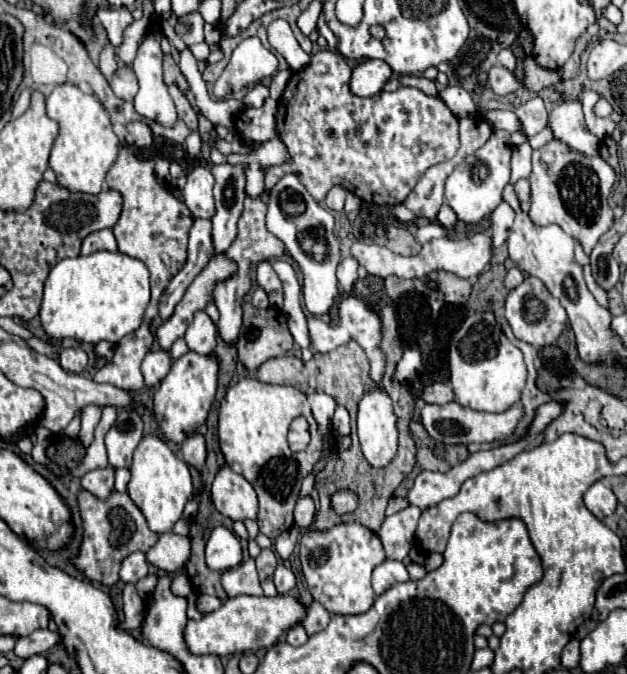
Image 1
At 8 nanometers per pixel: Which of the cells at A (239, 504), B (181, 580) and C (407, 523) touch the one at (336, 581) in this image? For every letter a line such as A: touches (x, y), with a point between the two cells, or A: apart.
A: apart
B: apart
C: touches (382, 545)

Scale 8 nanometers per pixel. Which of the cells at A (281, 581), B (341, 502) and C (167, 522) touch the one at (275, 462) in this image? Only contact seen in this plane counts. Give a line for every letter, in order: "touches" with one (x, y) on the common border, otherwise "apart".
A: apart
B: apart
C: apart

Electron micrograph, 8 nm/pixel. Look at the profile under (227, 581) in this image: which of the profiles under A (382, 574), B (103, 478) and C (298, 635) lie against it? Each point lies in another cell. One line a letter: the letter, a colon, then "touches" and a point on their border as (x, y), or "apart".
A: apart
B: apart
C: apart

